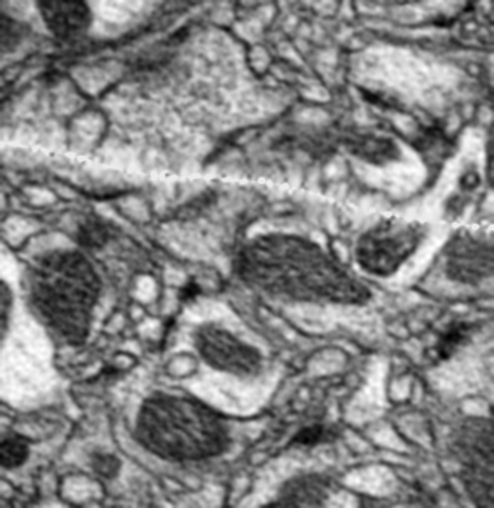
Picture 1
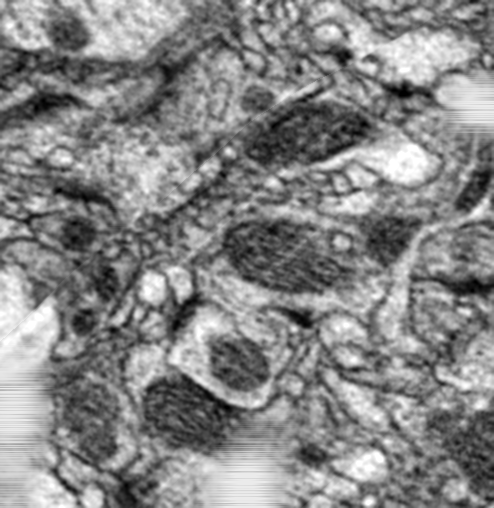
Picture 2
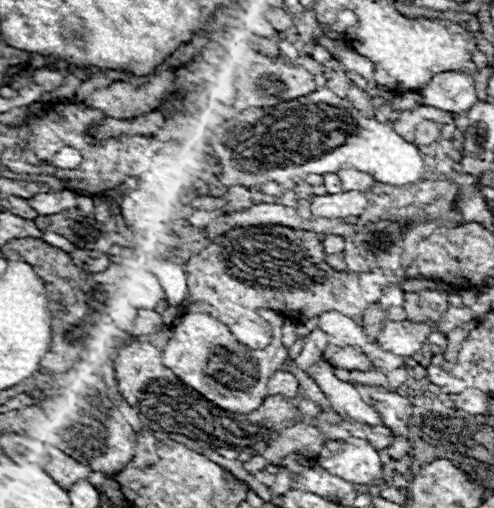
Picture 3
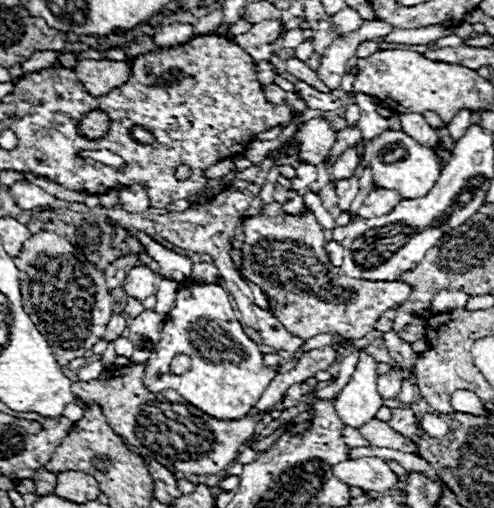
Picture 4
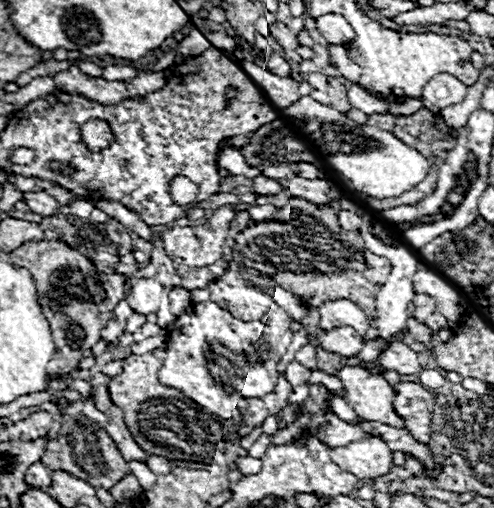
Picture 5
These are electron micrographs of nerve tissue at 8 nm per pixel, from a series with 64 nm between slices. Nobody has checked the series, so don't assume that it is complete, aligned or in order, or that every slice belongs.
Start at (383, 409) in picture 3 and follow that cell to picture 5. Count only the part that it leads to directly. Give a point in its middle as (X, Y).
(414, 403)

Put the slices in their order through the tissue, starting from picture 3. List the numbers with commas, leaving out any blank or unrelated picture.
3, 2, 5, 1, 4

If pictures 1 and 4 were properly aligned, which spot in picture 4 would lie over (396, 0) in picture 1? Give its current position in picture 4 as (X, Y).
(404, 3)

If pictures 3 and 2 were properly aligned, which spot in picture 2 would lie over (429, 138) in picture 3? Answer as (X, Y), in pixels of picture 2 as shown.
(436, 137)

